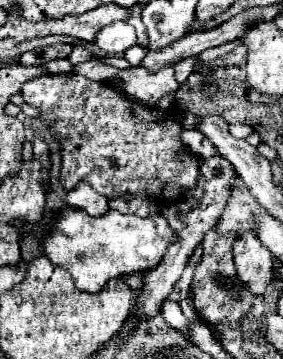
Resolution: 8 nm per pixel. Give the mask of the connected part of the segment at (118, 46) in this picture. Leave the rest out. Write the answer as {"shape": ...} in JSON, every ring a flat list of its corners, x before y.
{"shape":[[113,22,107,28,103,28,99,32,99,36,95,36,93,40,103,52,113,54,113,56,121,56,127,48,131,48,137,40,135,40,135,28,129,26,127,22]]}

